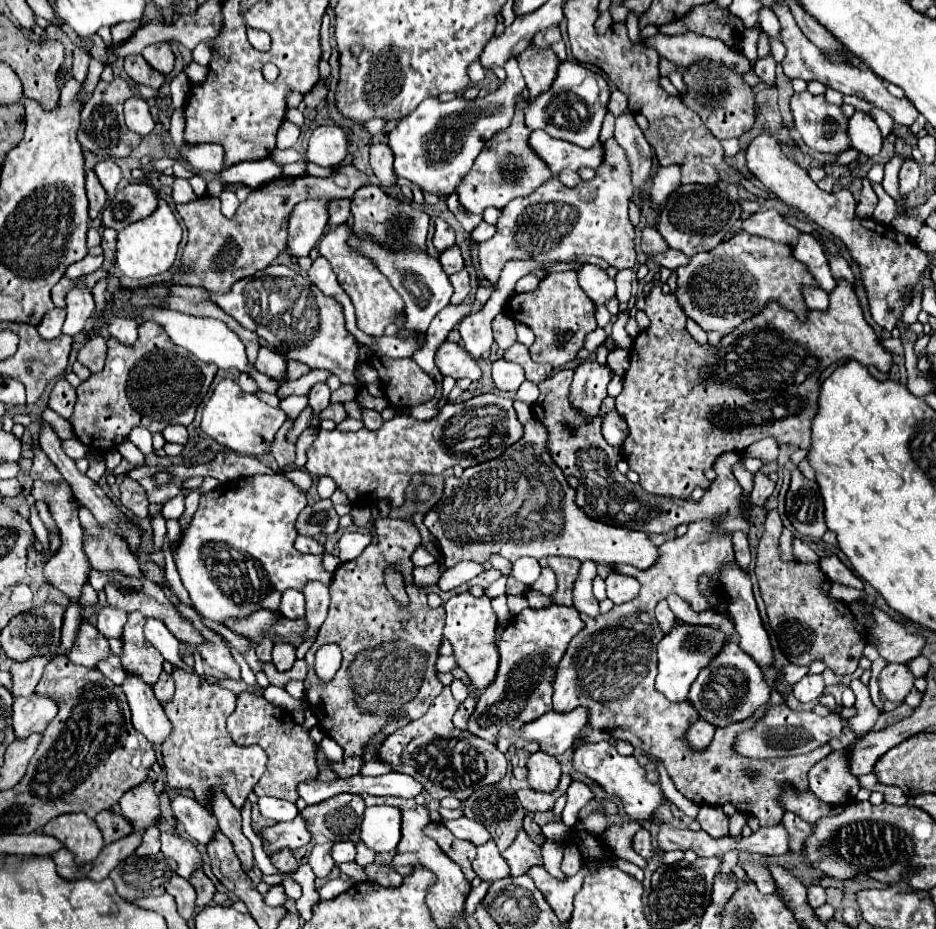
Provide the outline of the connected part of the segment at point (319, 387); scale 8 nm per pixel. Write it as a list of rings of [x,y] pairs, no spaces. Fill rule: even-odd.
[[[316,383],[314,387],[312,387],[312,391],[310,391],[310,395],[308,395],[308,399],[310,399],[310,407],[316,411],[316,413],[320,413],[322,409],[326,409],[328,405],[330,405],[330,387],[326,385],[326,383]]]

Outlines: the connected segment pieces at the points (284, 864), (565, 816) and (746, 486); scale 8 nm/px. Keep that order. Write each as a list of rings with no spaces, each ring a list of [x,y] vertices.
[[[280,849],[278,853],[272,853],[270,861],[274,863],[274,867],[278,867],[284,873],[294,873],[298,869],[298,863],[296,863],[290,849]]]
[[[572,781],[570,787],[568,787],[568,801],[566,801],[566,807],[562,811],[562,821],[564,825],[572,827],[576,823],[576,815],[578,811],[588,805],[588,801],[594,799],[594,793],[590,791],[588,785],[580,783],[580,781]]]
[[[736,469],[736,471],[734,471],[734,477],[738,479],[738,483],[740,483],[740,487],[744,489],[744,493],[750,493],[750,487],[752,487],[752,479],[754,479],[754,475],[748,473],[748,471],[744,471],[744,469]]]

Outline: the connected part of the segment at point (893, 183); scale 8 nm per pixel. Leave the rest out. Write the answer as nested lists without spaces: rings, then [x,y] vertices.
[[[894,155],[888,163],[886,163],[886,173],[884,173],[884,181],[882,181],[882,187],[886,189],[888,195],[892,195],[898,203],[898,207],[902,207],[902,199],[898,199],[898,167],[902,165],[902,157],[900,155]]]

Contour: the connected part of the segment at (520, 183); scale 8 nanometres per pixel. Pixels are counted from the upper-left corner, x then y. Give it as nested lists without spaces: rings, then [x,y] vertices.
[[[520,99],[516,103],[514,119],[506,131],[498,131],[490,141],[486,141],[486,147],[476,157],[470,171],[462,177],[458,185],[458,197],[464,209],[470,213],[484,213],[488,207],[504,209],[512,199],[516,197],[528,197],[532,191],[536,191],[542,183],[552,179],[550,167],[534,153],[534,149],[528,143],[528,137],[532,133],[530,127],[524,123],[524,109],[530,99]]]

